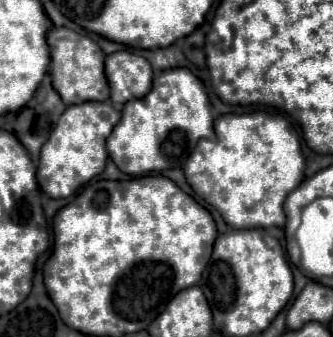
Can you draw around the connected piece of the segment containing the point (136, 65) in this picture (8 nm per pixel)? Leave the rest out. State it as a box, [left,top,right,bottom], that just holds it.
[105,51,153,105]

